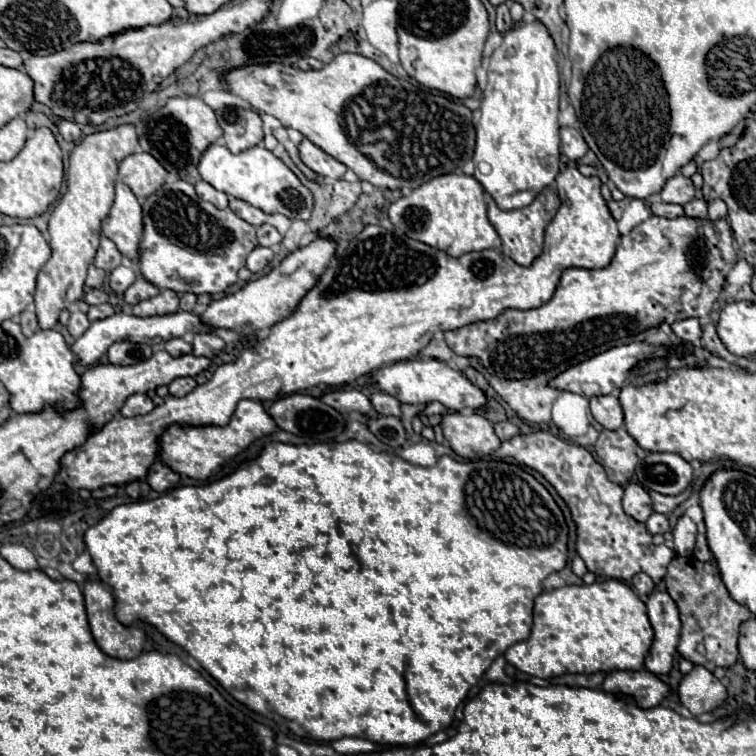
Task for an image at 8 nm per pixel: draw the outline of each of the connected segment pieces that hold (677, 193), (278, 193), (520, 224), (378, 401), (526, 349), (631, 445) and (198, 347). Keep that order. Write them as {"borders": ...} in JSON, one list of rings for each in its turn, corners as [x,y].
{"borders":[[[[676,173],[672,179],[666,181],[664,189],[660,191],[660,197],[664,203],[686,205],[688,201],[694,199],[694,185],[688,177],[684,177],[682,173]]],[[[210,145],[198,165],[200,177],[218,191],[224,191],[226,195],[232,195],[236,199],[244,199],[252,203],[254,207],[260,207],[264,213],[280,213],[288,219],[300,219],[308,221],[312,207],[314,207],[314,195],[308,187],[302,185],[302,181],[294,175],[292,169],[284,165],[282,159],[278,159],[272,151],[266,147],[250,147],[248,151],[242,151],[238,155],[230,153],[224,145]]],[[[548,187],[528,207],[512,209],[512,211],[500,211],[490,195],[486,195],[484,201],[486,201],[486,207],[488,207],[488,219],[490,219],[490,223],[494,225],[494,229],[498,231],[498,235],[502,239],[502,253],[506,257],[514,259],[518,265],[530,267],[534,263],[534,259],[542,253],[546,225],[552,221],[552,217],[556,215],[556,211],[560,207],[560,199],[558,199],[556,191]]],[[[372,393],[370,395],[370,401],[372,401],[372,407],[380,413],[380,415],[392,415],[392,417],[400,417],[400,401],[392,395],[386,395],[386,393]]],[[[656,217],[636,225],[628,235],[620,239],[620,245],[612,257],[612,263],[602,269],[564,269],[554,297],[542,307],[520,311],[506,309],[496,319],[470,323],[466,327],[446,331],[444,339],[448,347],[460,357],[478,357],[484,369],[498,379],[528,379],[538,373],[550,371],[562,363],[584,361],[616,343],[622,343],[630,335],[638,335],[660,323],[672,325],[674,321],[688,317],[706,317],[718,299],[728,271],[736,265],[734,237],[726,219],[690,219],[690,217]]],[[[624,427],[614,431],[602,429],[598,441],[594,443],[594,451],[596,461],[606,469],[608,479],[618,485],[626,485],[632,479],[636,465],[646,455],[646,451],[636,445]]],[[[196,333],[192,345],[196,357],[214,357],[224,349],[224,341],[216,333]]]]}

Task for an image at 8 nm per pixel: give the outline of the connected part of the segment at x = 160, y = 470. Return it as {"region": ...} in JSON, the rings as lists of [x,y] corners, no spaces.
{"region":[[[156,461],[152,467],[150,467],[150,473],[146,477],[146,481],[150,483],[150,487],[158,493],[164,493],[168,491],[170,487],[174,487],[178,481],[180,481],[180,475],[176,471],[172,471],[168,465],[164,465],[162,461]]]}

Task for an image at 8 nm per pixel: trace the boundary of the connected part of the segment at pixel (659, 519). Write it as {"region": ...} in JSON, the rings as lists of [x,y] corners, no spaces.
{"region":[[[652,513],[652,515],[650,515],[650,519],[646,521],[646,529],[648,529],[652,535],[670,531],[670,525],[668,525],[666,515],[662,515],[662,513]]]}

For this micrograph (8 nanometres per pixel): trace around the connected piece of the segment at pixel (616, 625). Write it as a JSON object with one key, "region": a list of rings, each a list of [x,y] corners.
{"region":[[[598,579],[592,585],[564,585],[552,591],[542,591],[534,599],[534,625],[526,641],[520,641],[504,651],[504,659],[516,669],[552,679],[564,673],[596,673],[596,671],[638,671],[644,667],[644,657],[652,645],[654,631],[646,615],[646,605],[638,595],[618,579]]]}

